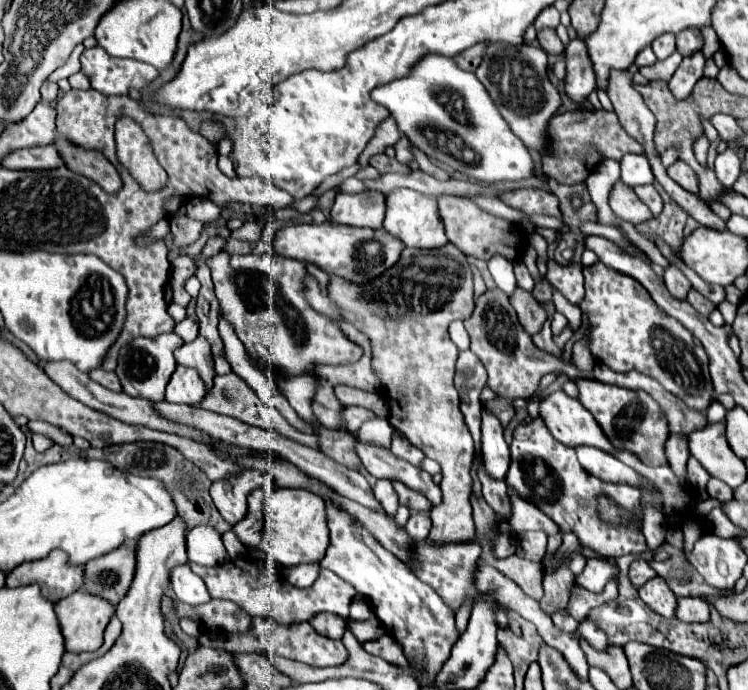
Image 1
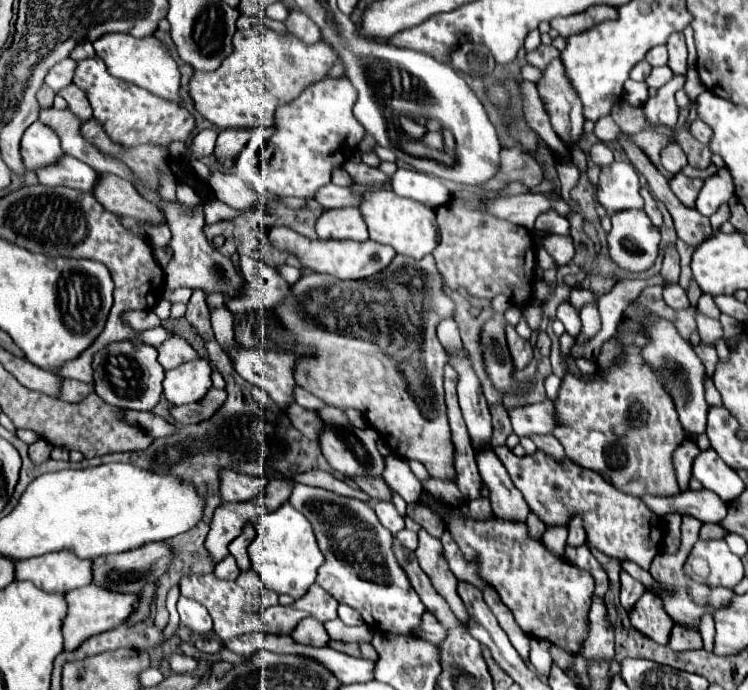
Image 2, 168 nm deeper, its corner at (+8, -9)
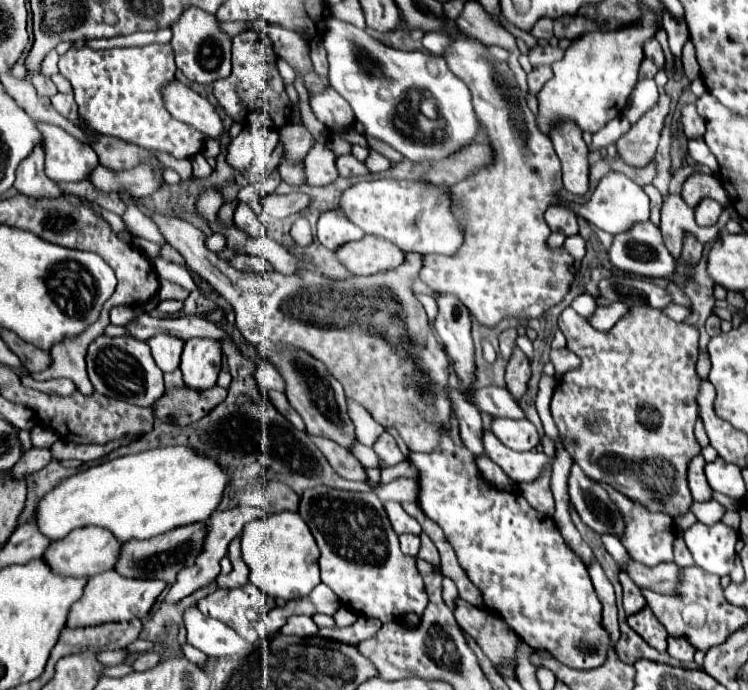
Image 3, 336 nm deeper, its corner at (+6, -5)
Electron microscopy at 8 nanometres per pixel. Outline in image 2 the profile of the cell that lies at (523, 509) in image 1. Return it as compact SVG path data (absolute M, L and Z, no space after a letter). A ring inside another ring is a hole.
M483 445L483 449L475 451L477 469L483 479L483 483L489 489L489 501L493 507L493 513L501 519L521 519L525 521L529 515L529 505L525 503L521 491L513 487L513 481L509 479L503 463L493 453L491 445Z

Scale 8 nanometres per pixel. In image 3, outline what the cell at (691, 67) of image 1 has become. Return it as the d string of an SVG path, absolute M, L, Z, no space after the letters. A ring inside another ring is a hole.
M661 95L657 105L645 113L619 141L617 151L619 155L637 167L647 165L655 157L655 149L661 137L661 129L665 125L665 117L669 115L669 103L671 99L667 95Z

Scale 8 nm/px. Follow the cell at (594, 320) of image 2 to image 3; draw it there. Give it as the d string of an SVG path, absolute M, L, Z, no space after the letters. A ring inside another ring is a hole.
M623 301L609 303L607 307L595 307L593 315L587 319L589 325L593 325L597 331L609 331L619 317L627 313L627 305Z

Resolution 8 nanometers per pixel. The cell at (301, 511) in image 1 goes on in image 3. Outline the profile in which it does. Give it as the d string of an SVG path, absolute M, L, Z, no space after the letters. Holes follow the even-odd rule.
M281 511L245 525L241 535L243 561L249 567L249 581L271 597L297 599L313 591L319 579L319 547L297 511Z

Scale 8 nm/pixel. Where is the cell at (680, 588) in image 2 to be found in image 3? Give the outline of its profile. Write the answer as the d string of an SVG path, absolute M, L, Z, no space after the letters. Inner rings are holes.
M631 561L627 567L621 567L641 589L659 591L661 595L675 595L679 589L681 567L677 563L659 563L655 567L643 567L641 563Z

